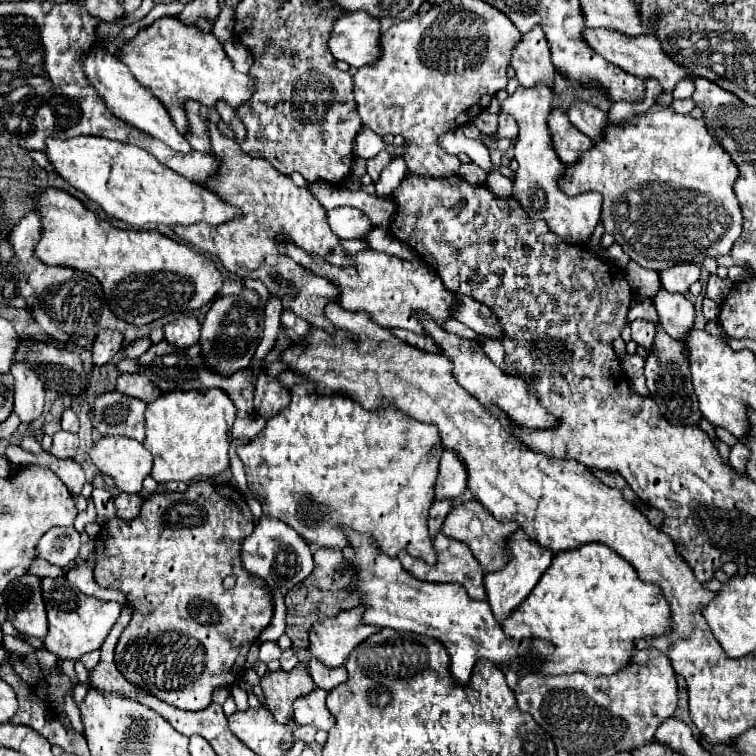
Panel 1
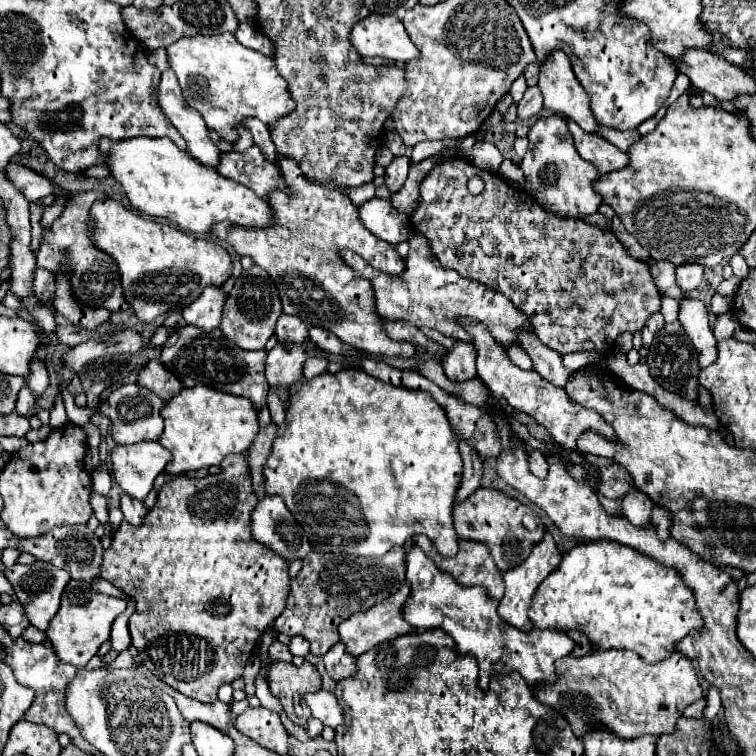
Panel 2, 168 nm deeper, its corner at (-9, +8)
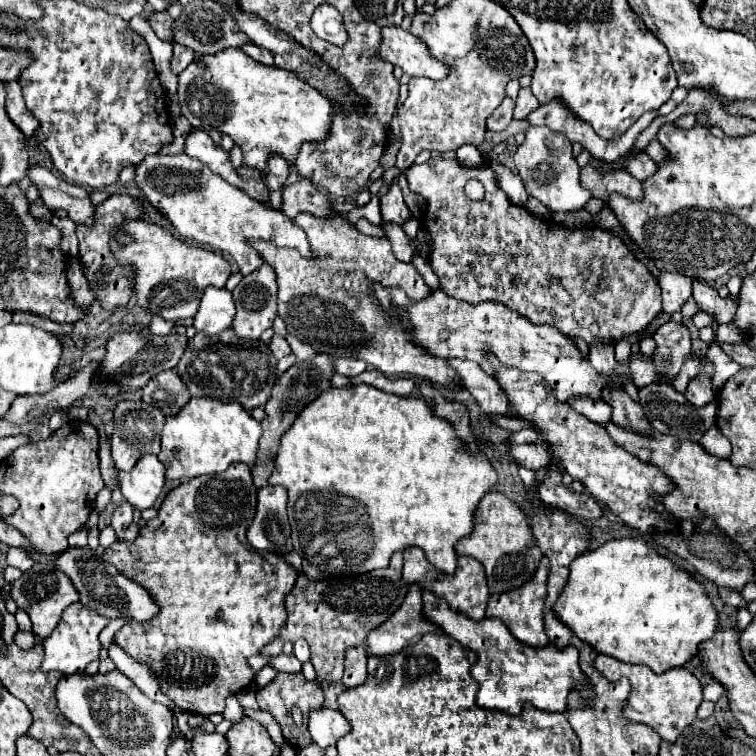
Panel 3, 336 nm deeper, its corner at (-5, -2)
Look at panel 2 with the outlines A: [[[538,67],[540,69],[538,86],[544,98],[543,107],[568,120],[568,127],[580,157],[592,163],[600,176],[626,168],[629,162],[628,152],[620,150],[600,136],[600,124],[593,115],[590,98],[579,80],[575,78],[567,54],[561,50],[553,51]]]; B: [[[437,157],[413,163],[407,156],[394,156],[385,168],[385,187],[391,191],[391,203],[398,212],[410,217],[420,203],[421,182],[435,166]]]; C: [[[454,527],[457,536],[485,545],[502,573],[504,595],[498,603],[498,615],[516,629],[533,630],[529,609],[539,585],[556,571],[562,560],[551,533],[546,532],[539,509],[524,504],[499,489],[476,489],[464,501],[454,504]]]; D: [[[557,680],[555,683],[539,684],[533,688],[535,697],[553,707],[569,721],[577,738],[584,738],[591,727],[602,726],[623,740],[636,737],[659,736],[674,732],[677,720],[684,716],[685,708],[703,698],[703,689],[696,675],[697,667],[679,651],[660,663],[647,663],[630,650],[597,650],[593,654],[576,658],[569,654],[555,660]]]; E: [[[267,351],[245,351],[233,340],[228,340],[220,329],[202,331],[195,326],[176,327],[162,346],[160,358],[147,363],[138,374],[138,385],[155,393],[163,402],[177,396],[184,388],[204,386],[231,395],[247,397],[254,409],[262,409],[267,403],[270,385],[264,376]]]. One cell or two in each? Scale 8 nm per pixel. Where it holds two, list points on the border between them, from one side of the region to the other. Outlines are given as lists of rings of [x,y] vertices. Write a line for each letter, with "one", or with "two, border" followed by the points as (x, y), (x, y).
A: two, border (568, 120), (573, 120), (586, 132), (599, 136)
B: two, border (411, 161), (402, 186), (392, 196)
C: two, border (546, 532), (520, 564), (502, 573)
D: one
E: two, border (160, 358), (173, 372), (184, 387)

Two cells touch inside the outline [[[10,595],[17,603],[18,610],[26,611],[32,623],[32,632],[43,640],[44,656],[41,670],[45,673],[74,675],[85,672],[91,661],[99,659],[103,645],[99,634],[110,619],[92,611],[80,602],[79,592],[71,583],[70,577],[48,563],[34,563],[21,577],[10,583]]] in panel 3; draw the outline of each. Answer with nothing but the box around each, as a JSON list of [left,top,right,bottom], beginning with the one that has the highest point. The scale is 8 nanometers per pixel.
[[10,563,80,640],[41,601,110,675]]

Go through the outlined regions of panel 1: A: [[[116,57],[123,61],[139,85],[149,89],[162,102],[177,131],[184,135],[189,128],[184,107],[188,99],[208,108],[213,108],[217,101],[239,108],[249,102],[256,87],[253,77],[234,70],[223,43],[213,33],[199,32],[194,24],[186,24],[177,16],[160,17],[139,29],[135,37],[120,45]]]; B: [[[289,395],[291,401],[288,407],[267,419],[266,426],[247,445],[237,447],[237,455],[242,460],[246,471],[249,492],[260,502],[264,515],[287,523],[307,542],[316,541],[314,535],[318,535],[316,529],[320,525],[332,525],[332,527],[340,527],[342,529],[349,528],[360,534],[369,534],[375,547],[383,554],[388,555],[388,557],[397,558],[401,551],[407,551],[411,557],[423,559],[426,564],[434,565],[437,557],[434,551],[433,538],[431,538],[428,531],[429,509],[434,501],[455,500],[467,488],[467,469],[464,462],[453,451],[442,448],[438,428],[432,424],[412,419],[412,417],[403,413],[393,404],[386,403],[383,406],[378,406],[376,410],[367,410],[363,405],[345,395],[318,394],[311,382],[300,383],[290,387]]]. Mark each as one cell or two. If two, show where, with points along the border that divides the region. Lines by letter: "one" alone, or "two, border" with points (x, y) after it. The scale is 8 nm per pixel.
A: one
B: two, border (445, 450), (440, 455), (437, 474), (433, 484), (433, 498), (435, 500)

